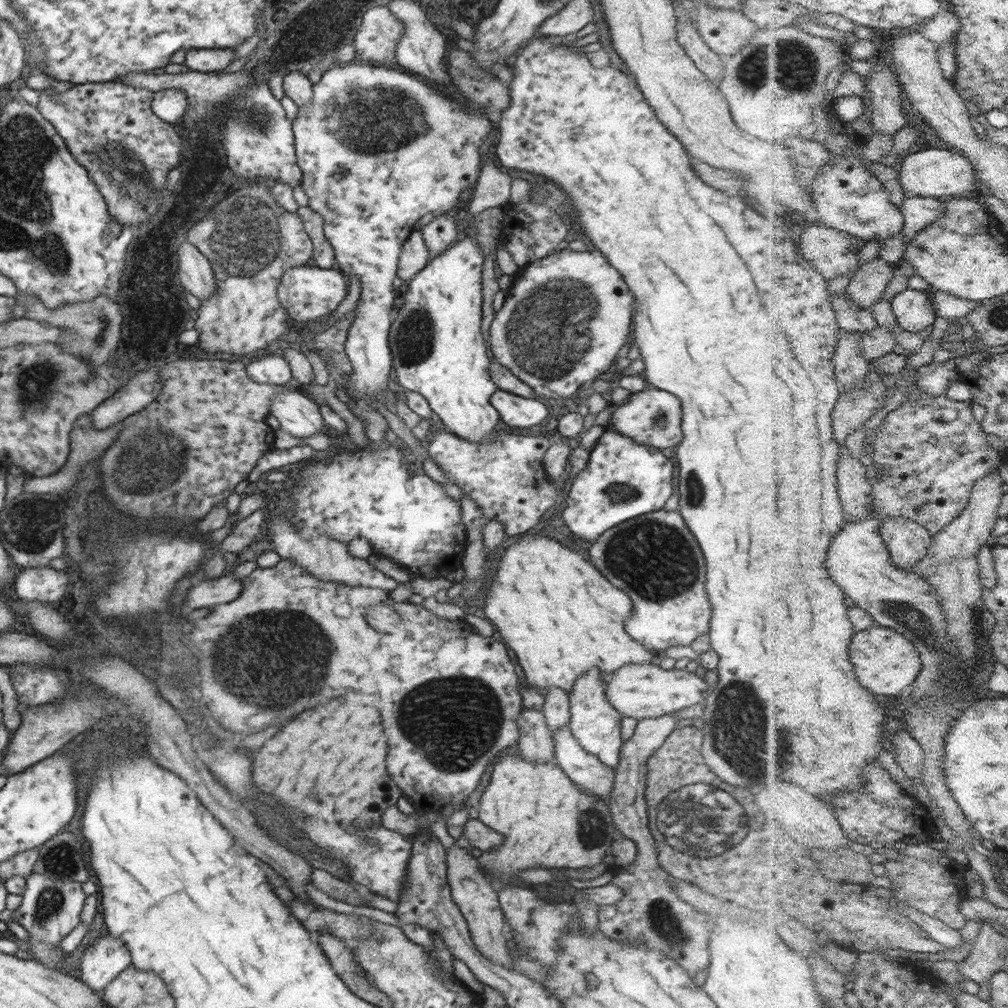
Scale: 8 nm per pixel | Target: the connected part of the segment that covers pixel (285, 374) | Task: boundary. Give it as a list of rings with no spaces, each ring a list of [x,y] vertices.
[[[279,352],[247,364],[248,376],[257,383],[280,385],[290,380],[290,365]]]

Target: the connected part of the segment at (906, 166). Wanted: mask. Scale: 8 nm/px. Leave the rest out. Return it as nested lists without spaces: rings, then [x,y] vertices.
[[[940,148],[925,149],[907,154],[900,171],[900,183],[907,195],[921,197],[939,197],[949,199],[953,196],[968,197],[976,195],[976,168],[964,153],[954,153]]]

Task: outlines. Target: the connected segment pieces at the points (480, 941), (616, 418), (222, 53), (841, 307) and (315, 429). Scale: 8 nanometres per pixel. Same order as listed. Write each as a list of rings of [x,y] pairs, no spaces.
[[[456,845],[449,848],[446,853],[451,898],[466,919],[474,945],[487,959],[497,965],[512,969],[513,960],[512,954],[508,950],[506,918],[500,909],[498,893],[494,892],[487,876],[482,873],[478,854]]]
[[[656,388],[631,393],[628,401],[611,414],[608,430],[614,430],[626,438],[632,439],[636,444],[647,444],[652,448],[668,452],[678,444],[682,438],[681,430],[682,406],[674,394]]]
[[[232,48],[224,49],[191,49],[186,52],[185,65],[192,71],[214,73],[223,71],[234,61]]]
[[[847,291],[835,294],[832,299],[842,331],[866,334],[880,327],[873,307],[861,307]]]
[[[289,389],[276,393],[270,405],[270,415],[276,418],[284,432],[294,438],[308,438],[326,431],[320,407],[302,393]]]

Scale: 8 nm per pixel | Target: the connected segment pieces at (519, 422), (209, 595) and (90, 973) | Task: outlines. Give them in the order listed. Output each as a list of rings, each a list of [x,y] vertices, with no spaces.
[[[499,389],[490,398],[490,404],[500,414],[500,420],[510,426],[530,428],[548,416],[548,408],[540,399],[528,399]]]
[[[224,574],[190,588],[186,594],[186,606],[204,608],[212,604],[226,604],[236,600],[243,591],[243,581],[234,575]]]
[[[112,935],[85,947],[80,979],[95,992],[103,991],[115,976],[131,965],[131,954],[126,943]]]

